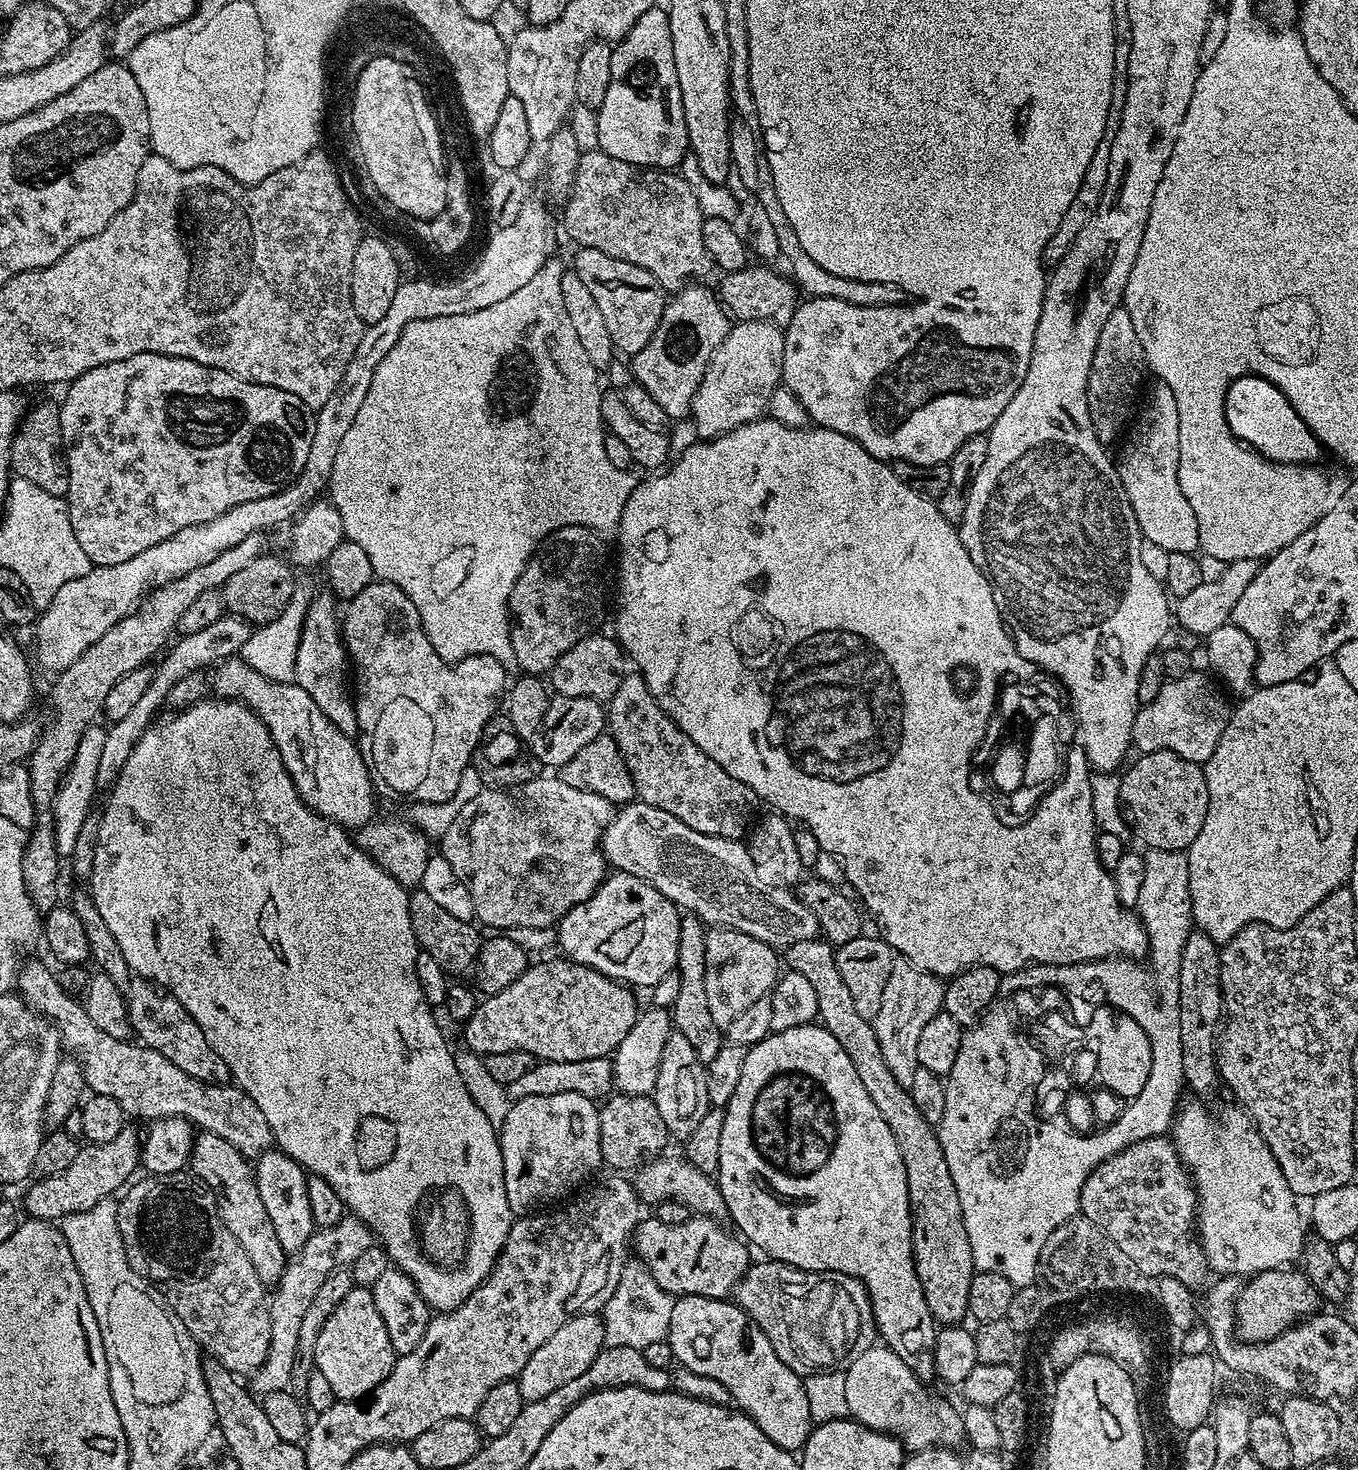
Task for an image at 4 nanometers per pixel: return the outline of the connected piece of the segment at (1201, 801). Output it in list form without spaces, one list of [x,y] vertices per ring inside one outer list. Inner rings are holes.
[[[1170,750],[1146,752],[1135,758],[1120,776],[1120,803],[1130,817],[1131,831],[1137,832],[1148,848],[1184,852],[1206,822],[1208,791],[1203,767]]]

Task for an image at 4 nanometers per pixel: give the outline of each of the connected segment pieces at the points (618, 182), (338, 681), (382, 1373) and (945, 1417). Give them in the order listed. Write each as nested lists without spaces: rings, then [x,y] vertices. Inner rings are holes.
[[[599,150],[581,151],[580,161],[576,167],[576,177],[572,183],[572,191],[567,197],[568,205],[564,208],[564,224],[568,227],[568,236],[580,248],[593,248],[594,250],[602,250],[602,254],[610,254],[610,258],[622,258],[622,262],[634,262],[634,266],[642,266],[646,270],[650,270],[654,274],[654,278],[666,292],[677,292],[687,285],[688,281],[696,276],[704,267],[709,267],[710,261],[708,251],[702,242],[702,222],[704,214],[699,206],[699,200],[696,197],[696,191],[689,184],[689,181],[683,176],[675,176],[677,173],[672,170],[661,170],[658,168],[638,168],[630,162],[622,162],[618,158],[610,158],[610,154]]]
[[[313,595],[312,604],[304,619],[304,629],[298,642],[298,658],[296,659],[295,684],[302,686],[314,702],[318,702],[318,710],[342,730],[342,734],[350,737],[357,735],[356,705],[353,693],[350,691],[350,661],[348,649],[344,647],[342,631],[342,616],[336,607],[337,601],[331,595]],[[348,684],[348,688],[347,688]]]
[[[352,1287],[350,1294],[346,1294],[346,1298],[338,1302],[334,1314],[326,1318],[326,1326],[322,1326],[318,1334],[315,1371],[320,1372],[330,1382],[337,1400],[359,1400],[383,1382],[396,1365],[396,1358],[396,1352],[390,1346],[390,1334],[386,1334],[386,1326],[382,1322],[382,1314],[378,1314],[378,1306],[374,1306],[371,1287]]]
[[[883,1344],[863,1351],[844,1373],[849,1415],[870,1429],[896,1437],[909,1453],[923,1448],[959,1449],[965,1443],[961,1409],[935,1396],[919,1380],[917,1369]]]

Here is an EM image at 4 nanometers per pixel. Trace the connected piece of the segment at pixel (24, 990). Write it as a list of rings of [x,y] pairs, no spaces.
[[[25,959],[21,963],[21,968],[17,972],[16,988],[19,995],[35,1012],[39,1012],[49,1024],[56,1027],[60,1034],[61,1045],[67,1051],[69,1048],[72,1051],[69,1053],[79,1060],[80,1065],[84,1068],[85,1085],[95,1095],[105,1095],[106,1098],[112,1098],[118,1102],[121,1110],[129,1117],[146,1116],[146,1120],[151,1122],[161,1120],[164,1116],[181,1116],[192,1121],[197,1129],[210,1134],[218,1134],[218,1138],[226,1138],[226,1142],[230,1142],[230,1146],[234,1146],[243,1156],[249,1158],[260,1156],[273,1147],[270,1122],[266,1122],[266,1114],[262,1114],[262,1110],[259,1108],[258,1102],[254,1102],[254,1098],[250,1098],[241,1088],[237,1088],[231,1083],[203,1084],[198,1078],[186,1074],[186,1070],[178,1070],[178,1066],[174,1066],[170,1062],[170,1058],[162,1058],[162,1054],[158,1054],[158,1050],[147,1048],[142,1043],[133,1042],[131,1039],[110,1038],[110,1034],[98,1030],[98,1026],[94,1026],[94,1022],[90,1022],[90,1014],[86,1014],[83,1003],[77,997],[75,1000],[52,977],[51,970],[42,961]]]

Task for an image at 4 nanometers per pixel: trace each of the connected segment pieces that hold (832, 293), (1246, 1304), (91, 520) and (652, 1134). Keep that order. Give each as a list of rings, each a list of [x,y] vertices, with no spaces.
[[[758,160],[758,174],[756,176],[756,186],[754,190],[756,193],[757,201],[763,204],[770,216],[770,221],[778,237],[778,246],[780,250],[780,256],[787,260],[790,264],[791,277],[800,283],[801,291],[809,297],[815,298],[820,297],[832,297],[838,298],[844,302],[854,302],[855,304],[862,305],[863,303],[876,303],[880,300],[897,300],[898,291],[894,290],[893,287],[875,287],[867,284],[866,281],[853,284],[847,278],[838,278],[836,274],[830,274],[828,271],[822,269],[818,263],[814,262],[810,254],[807,254],[806,250],[803,249],[802,244],[798,239],[798,234],[794,233],[793,226],[787,221],[786,214],[783,213],[782,206],[778,201],[778,196],[774,192],[773,175],[770,173],[770,168],[767,160]]]
[[[1291,1267],[1257,1272],[1243,1285],[1234,1309],[1234,1332],[1245,1343],[1260,1344],[1275,1339],[1293,1325],[1300,1324],[1321,1307],[1316,1288],[1303,1271]]]
[[[149,352],[134,354],[134,358],[122,358],[118,362],[106,362],[106,366],[86,370],[86,374],[71,381],[63,392],[64,400],[59,401],[60,438],[64,442],[64,459],[68,465],[66,503],[70,526],[74,526],[74,538],[78,538],[82,550],[86,550],[86,558],[90,558],[96,566],[118,566],[118,562],[127,562],[128,559],[134,558],[134,554],[142,554],[142,550],[150,550],[150,546],[169,540],[186,526],[210,522],[242,502],[266,498],[268,488],[276,484],[276,476],[289,476],[292,481],[295,480],[297,474],[306,466],[306,454],[310,454],[310,416],[303,402],[294,398],[294,394],[278,390],[274,386],[246,382],[234,374],[202,366],[186,358]]]
[[[612,1094],[599,1105],[599,1109],[600,1159],[612,1170],[635,1169],[645,1158],[655,1157],[667,1149],[664,1147],[670,1143],[670,1137],[666,1122],[662,1122],[662,1114],[658,1114],[658,1106],[651,1096]]]

